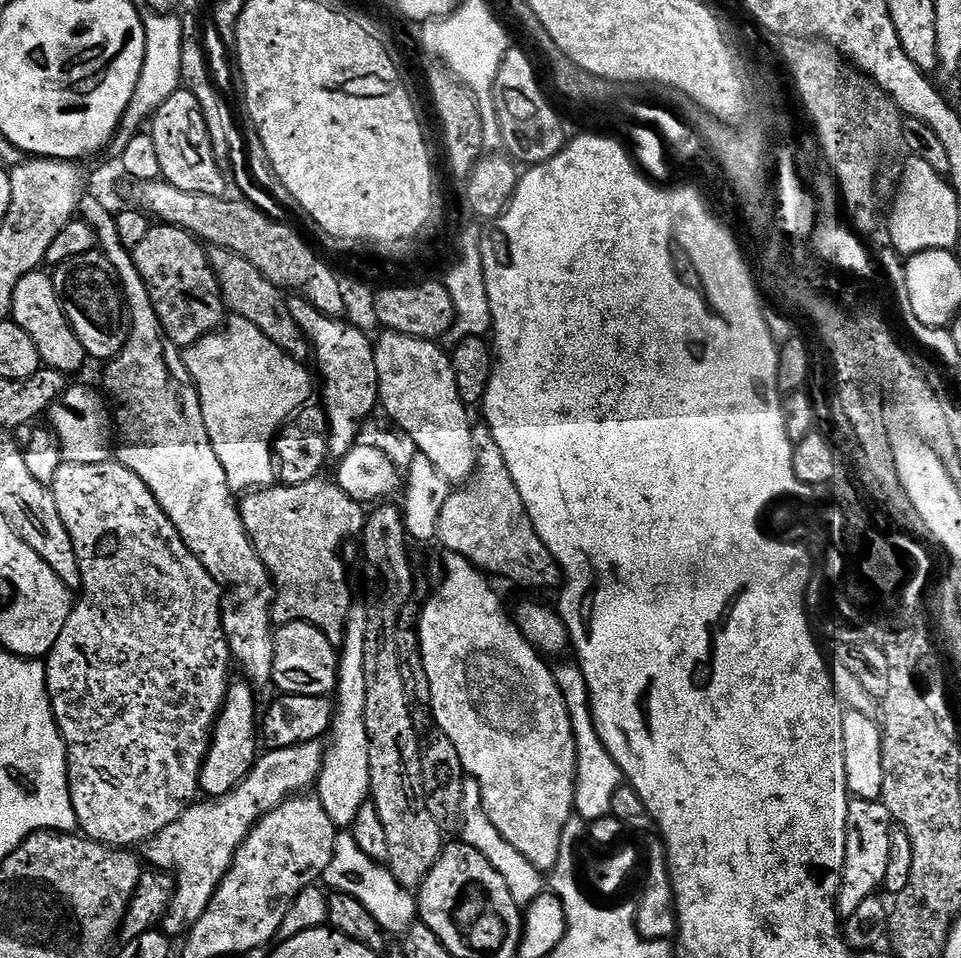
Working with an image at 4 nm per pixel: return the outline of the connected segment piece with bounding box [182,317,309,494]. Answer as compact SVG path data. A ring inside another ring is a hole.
M231 317L223 329L183 349L182 355L199 394L214 454L226 470L233 493L273 487L278 480L274 463L276 420L283 421L284 412L299 413L309 403L308 376L300 372L301 361L287 356L253 323L240 317ZM208 380L212 380L212 392L204 388Z

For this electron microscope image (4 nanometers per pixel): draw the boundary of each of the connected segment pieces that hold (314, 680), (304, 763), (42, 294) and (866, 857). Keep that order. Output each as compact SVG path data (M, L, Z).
M294 622L282 624L275 629L272 641L274 650L274 670L272 671L272 684L280 687L279 691L286 696L322 696L331 697L336 691L336 679L338 678L338 666L340 658L337 645L331 644L322 634L320 628L306 622Z
M311 740L289 748L274 748L253 764L248 776L232 792L209 799L208 804L194 802L166 830L154 834L142 845L142 856L153 869L171 872L176 877L176 893L162 921L165 936L183 937L199 922L206 906L214 898L222 878L232 869L238 850L252 828L268 812L285 800L309 791L320 779L324 768L325 745Z
M37 270L20 279L14 290L10 316L18 326L22 326L22 330L26 330L26 334L30 334L30 338L34 338L41 361L47 367L75 374L83 366L84 360L86 361L86 353L76 331L68 325L64 316L64 307L56 293L55 279L49 273L48 276L44 270Z
M853 799L848 805L846 818L846 858L844 873L840 879L840 893L836 896L836 910L847 918L884 887L886 866L890 862L890 838L894 827L893 818L880 800Z

